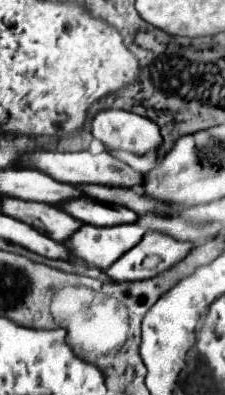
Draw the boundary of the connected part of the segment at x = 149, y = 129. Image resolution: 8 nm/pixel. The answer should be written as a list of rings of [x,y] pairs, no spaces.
[[[109,108],[93,118],[93,136],[111,150],[127,150],[133,154],[147,154],[161,144],[159,126],[135,112]]]

